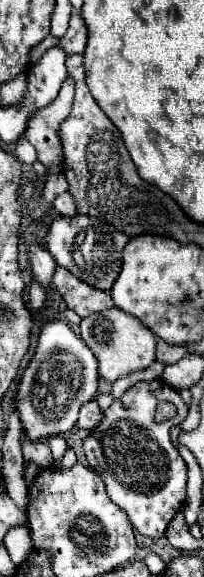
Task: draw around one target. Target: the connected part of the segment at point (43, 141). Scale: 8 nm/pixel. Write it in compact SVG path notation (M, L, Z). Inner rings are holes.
M67 76L57 100L53 100L51 106L45 106L39 112L35 112L29 120L25 136L35 146L39 162L45 166L61 164L63 160L63 150L59 142L59 124L71 112L73 94L75 94L75 86L73 80Z

